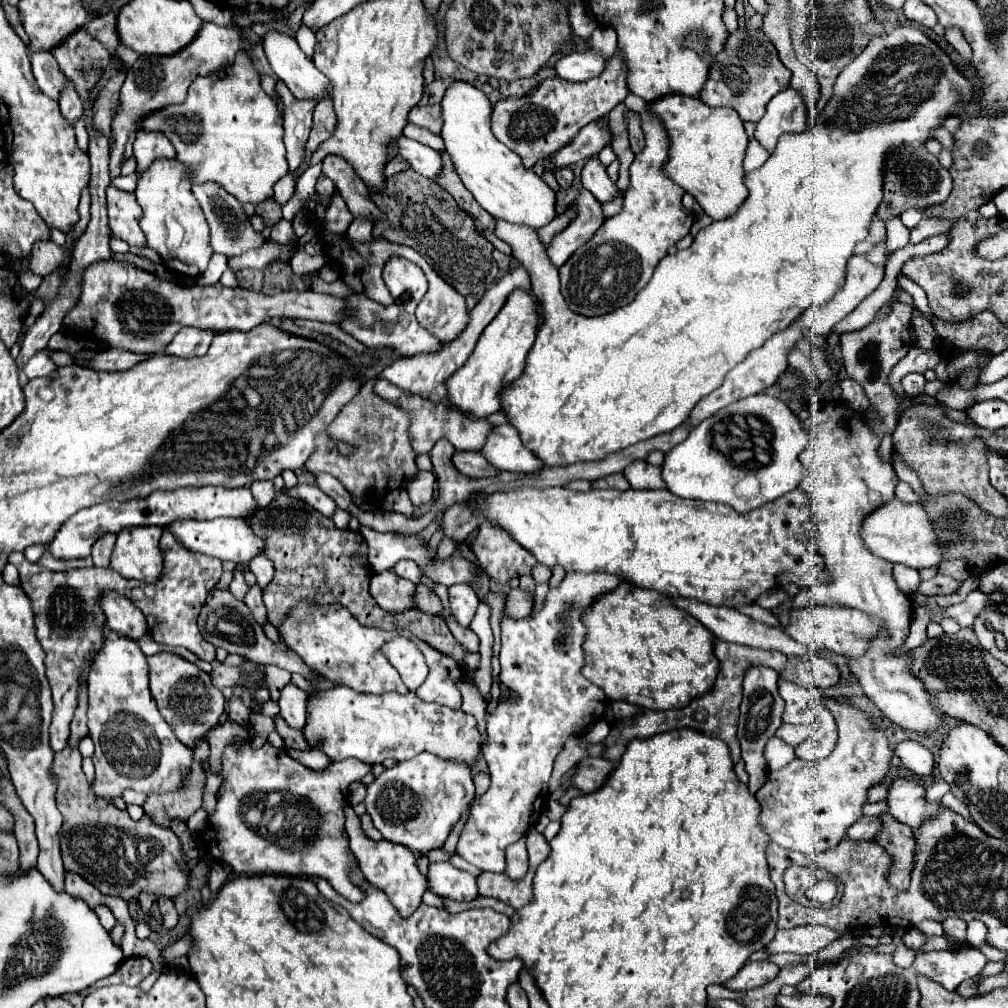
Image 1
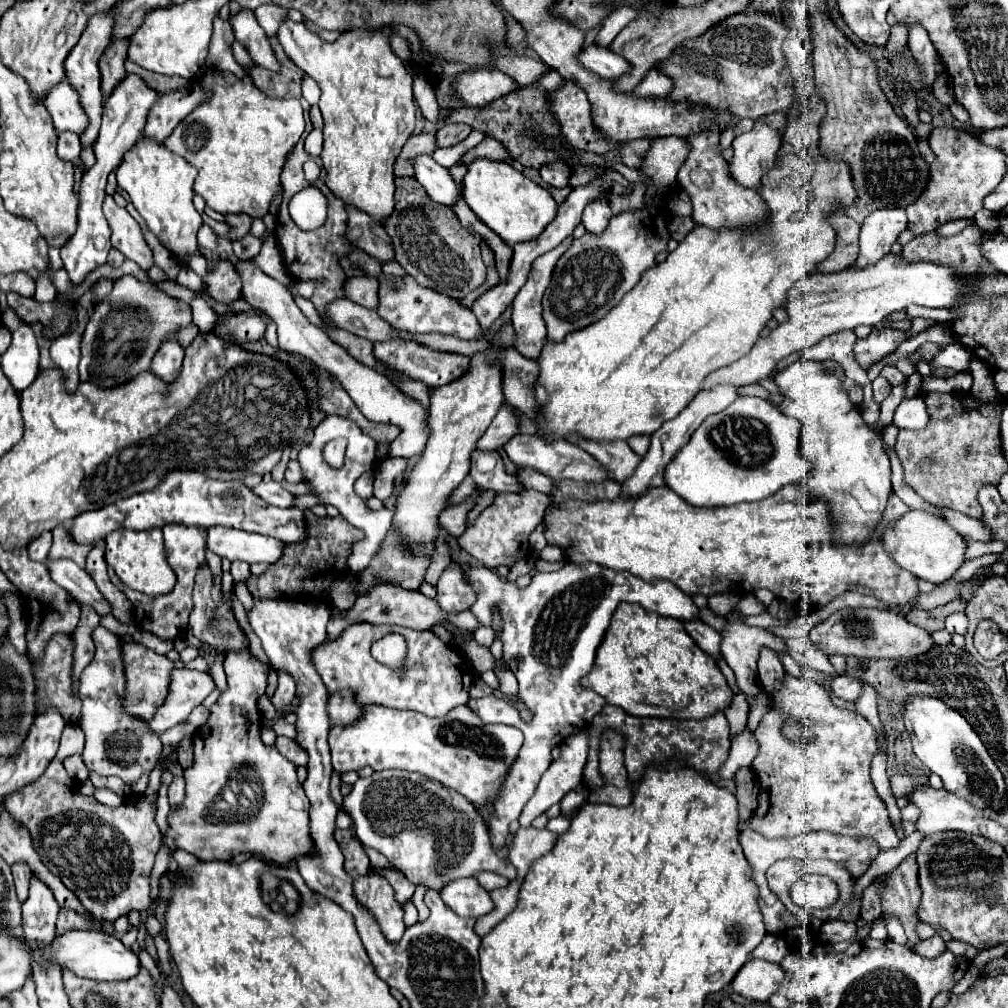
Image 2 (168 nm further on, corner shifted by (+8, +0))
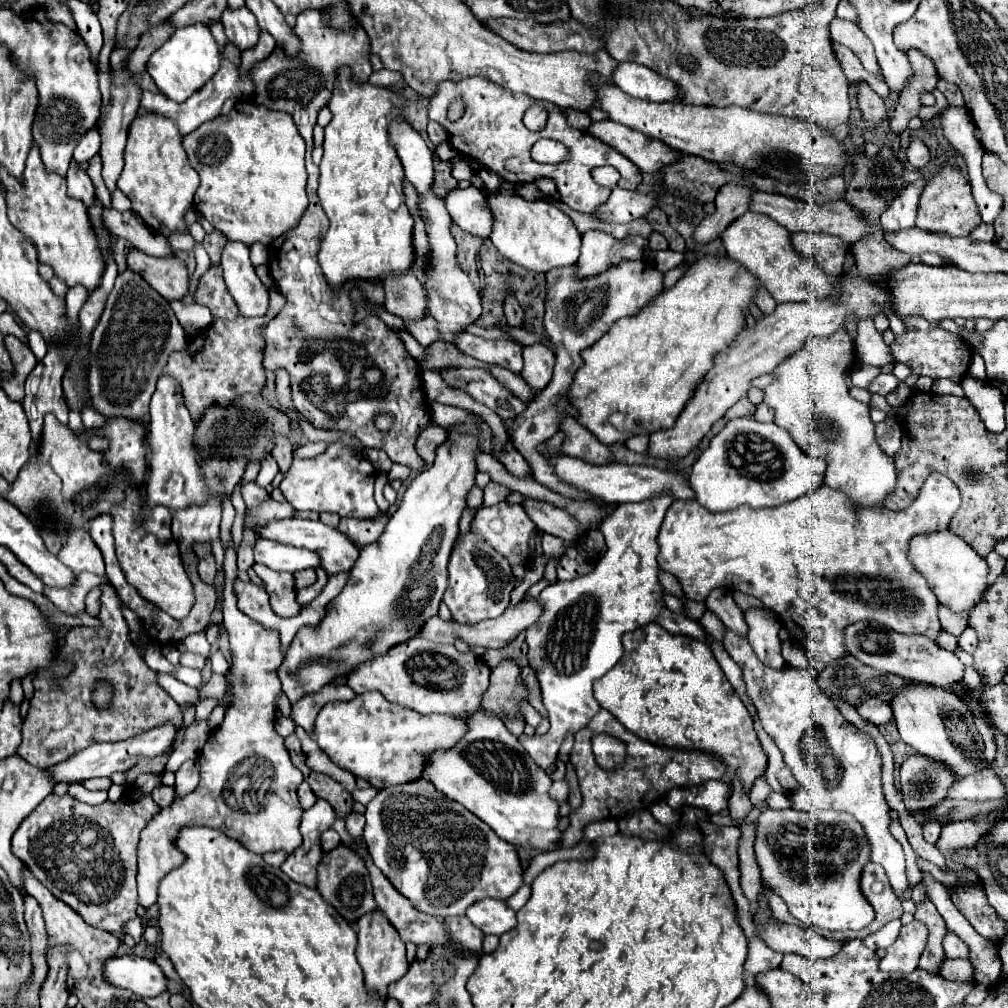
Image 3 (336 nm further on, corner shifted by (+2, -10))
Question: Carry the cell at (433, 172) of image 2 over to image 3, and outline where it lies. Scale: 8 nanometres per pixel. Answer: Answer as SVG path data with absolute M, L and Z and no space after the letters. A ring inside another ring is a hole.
M475 186L469 188L453 188L447 192L445 208L451 220L469 234L477 234L487 238L491 232L491 212L485 204L485 194Z

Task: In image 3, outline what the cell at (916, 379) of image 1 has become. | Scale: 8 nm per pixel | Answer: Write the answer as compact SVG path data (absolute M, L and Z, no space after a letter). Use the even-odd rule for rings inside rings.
M879 374L871 386L869 386L869 392L877 392L881 396L887 396L889 392L893 392L895 388L899 386L899 380L893 376L893 374Z

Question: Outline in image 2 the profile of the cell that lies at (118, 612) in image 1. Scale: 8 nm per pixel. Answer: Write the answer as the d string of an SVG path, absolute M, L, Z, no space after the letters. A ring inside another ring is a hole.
M61 558L61 560L49 562L47 570L49 570L51 580L59 584L61 588L65 588L71 594L71 598L75 598L79 604L93 606L99 616L105 616L111 612L111 606L99 594L93 578L83 568L79 568L75 562Z

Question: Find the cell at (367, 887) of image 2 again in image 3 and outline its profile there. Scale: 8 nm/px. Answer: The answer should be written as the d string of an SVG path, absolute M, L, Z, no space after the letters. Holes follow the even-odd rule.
M373 910L369 914L363 914L355 922L355 930L359 936L357 960L365 972L365 984L369 990L375 990L379 996L387 998L387 984L399 980L409 968L407 956L405 956L405 942L401 940L397 928L387 920L387 916L381 910Z

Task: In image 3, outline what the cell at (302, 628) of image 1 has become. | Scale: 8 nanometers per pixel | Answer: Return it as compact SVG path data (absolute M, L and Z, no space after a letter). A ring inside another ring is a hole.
M415 636L359 664L347 674L347 686L355 694L379 690L389 702L419 714L463 716L481 706L483 692L489 686L489 674L489 666L479 656L471 652L461 654L453 644L431 644Z

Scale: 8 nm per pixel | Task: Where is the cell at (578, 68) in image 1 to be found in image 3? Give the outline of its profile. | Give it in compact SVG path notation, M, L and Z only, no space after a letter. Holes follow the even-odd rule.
M619 62L611 78L613 84L619 86L625 94L651 102L677 100L679 94L679 88L671 80L661 78L657 72L637 62Z

